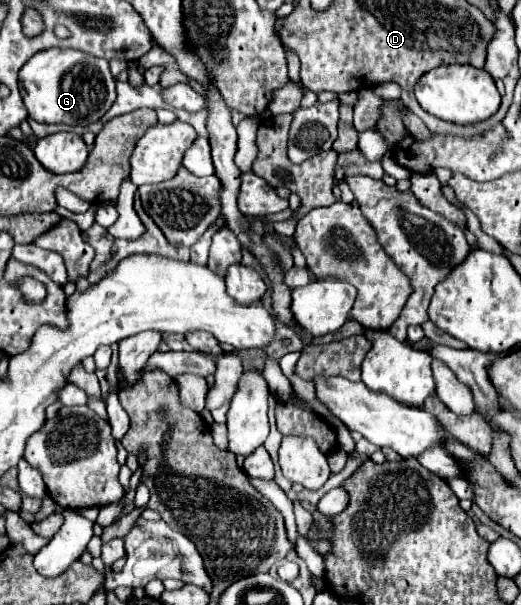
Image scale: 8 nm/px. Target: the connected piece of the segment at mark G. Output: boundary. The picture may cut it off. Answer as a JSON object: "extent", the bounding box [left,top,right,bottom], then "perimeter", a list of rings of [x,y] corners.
{"extent":[20,48,116,126],"perimeter":[[[48,48],[38,52],[20,70],[20,90],[28,116],[46,124],[80,124],[88,126],[100,120],[116,100],[116,82],[108,62],[72,48]]]}

